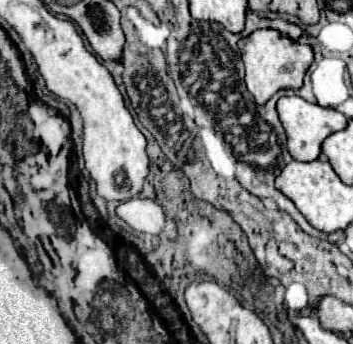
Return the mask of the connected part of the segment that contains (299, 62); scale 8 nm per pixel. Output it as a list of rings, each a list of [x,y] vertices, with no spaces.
[[[258,29],[248,35],[248,39],[242,39],[240,51],[246,65],[246,87],[258,105],[264,105],[280,89],[300,89],[304,83],[304,75],[314,61],[312,47],[294,43],[292,39],[282,37],[272,29]]]

